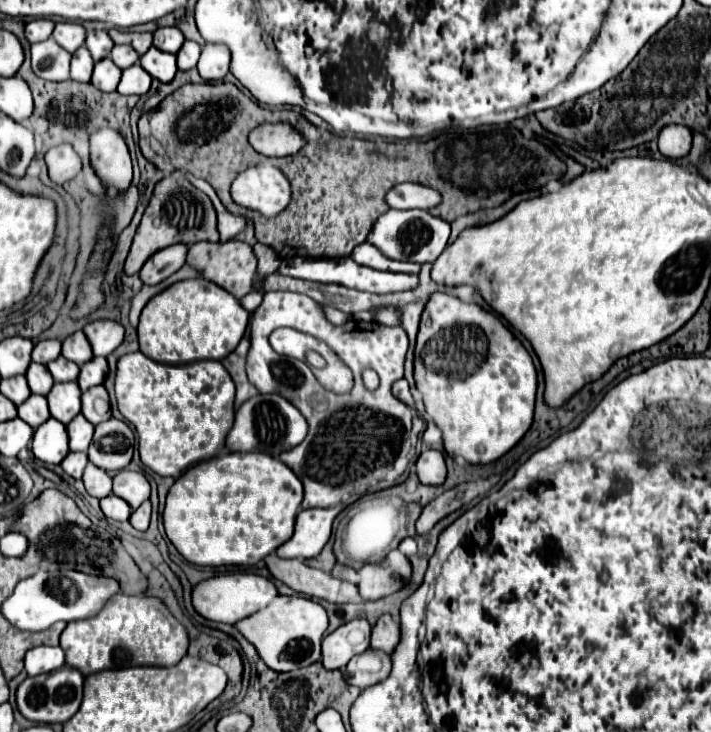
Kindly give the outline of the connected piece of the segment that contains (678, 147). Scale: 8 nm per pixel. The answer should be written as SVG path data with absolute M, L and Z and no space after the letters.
M671 123L669 127L663 127L659 133L659 151L667 159L679 159L685 157L691 149L691 129Z

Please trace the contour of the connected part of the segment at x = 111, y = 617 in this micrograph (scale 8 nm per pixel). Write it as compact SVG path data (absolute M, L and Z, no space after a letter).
M117 593L105 607L87 621L71 621L61 633L65 663L83 675L133 665L175 665L189 647L187 629L171 615L159 597L127 597Z

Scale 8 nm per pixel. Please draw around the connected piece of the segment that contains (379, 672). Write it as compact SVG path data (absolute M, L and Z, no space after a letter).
M367 649L365 653L355 655L347 663L343 677L347 683L351 683L359 689L365 689L369 685L375 685L375 683L387 679L389 671L391 671L391 657L383 651Z

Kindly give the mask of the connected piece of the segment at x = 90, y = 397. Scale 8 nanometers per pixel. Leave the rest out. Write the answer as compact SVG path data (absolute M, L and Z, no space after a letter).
M103 385L91 387L81 395L81 413L85 415L85 419L93 425L99 425L101 421L107 421L111 417L109 411L109 395L105 391Z

